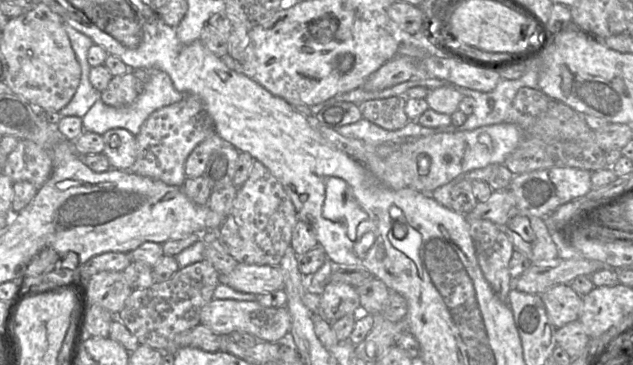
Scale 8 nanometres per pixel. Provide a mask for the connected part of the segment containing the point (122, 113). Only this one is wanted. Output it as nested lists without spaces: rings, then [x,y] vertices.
[[[152,70],[150,75],[151,78],[145,85],[143,92],[140,93],[136,100],[129,106],[116,108],[105,104],[100,99],[97,100],[82,118],[84,131],[94,132],[102,136],[110,129],[124,128],[134,136],[137,136],[141,126],[153,112],[162,107],[180,102],[184,98],[185,94],[175,89],[172,80],[167,73],[161,70]]]

